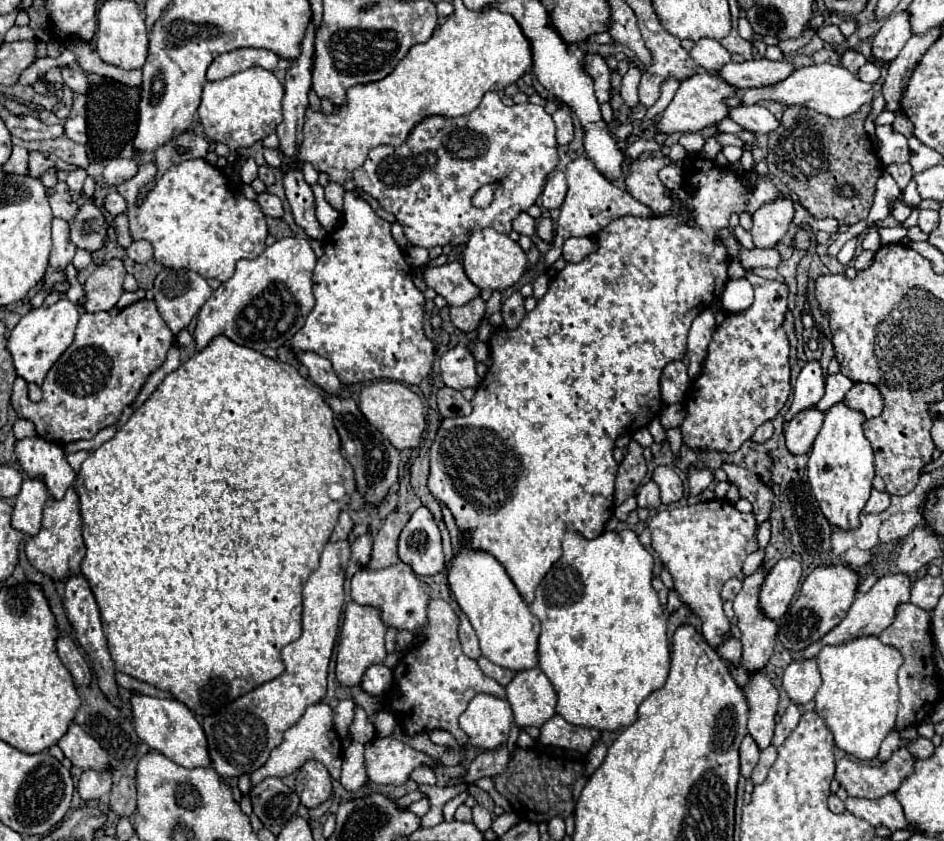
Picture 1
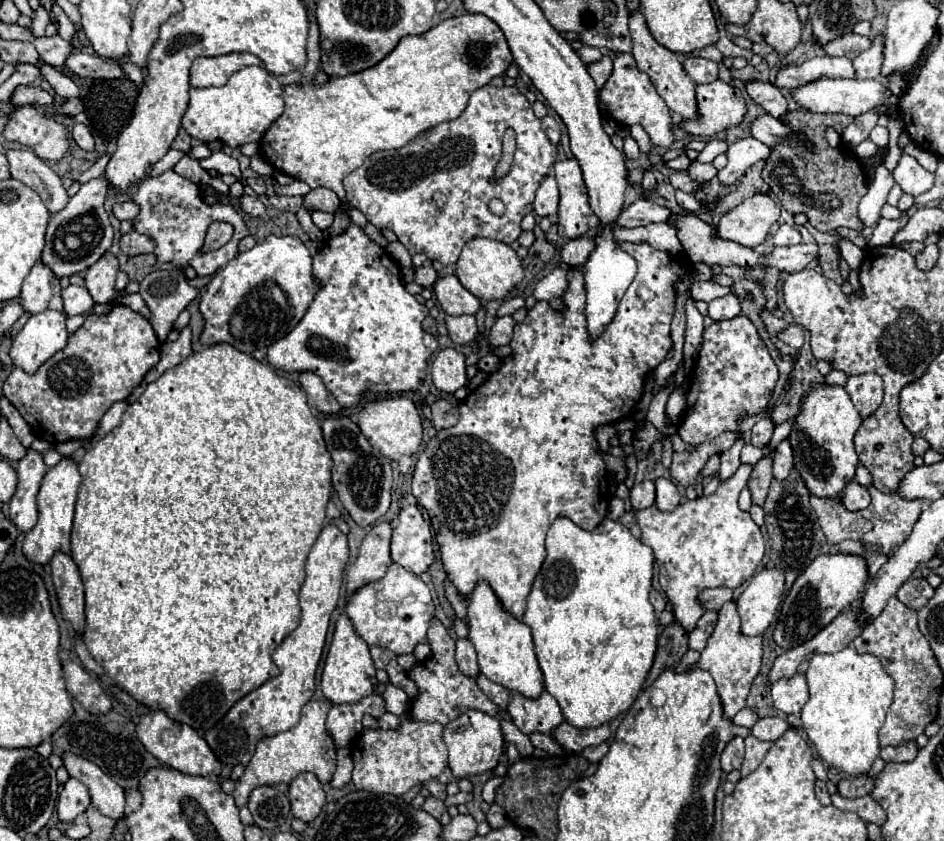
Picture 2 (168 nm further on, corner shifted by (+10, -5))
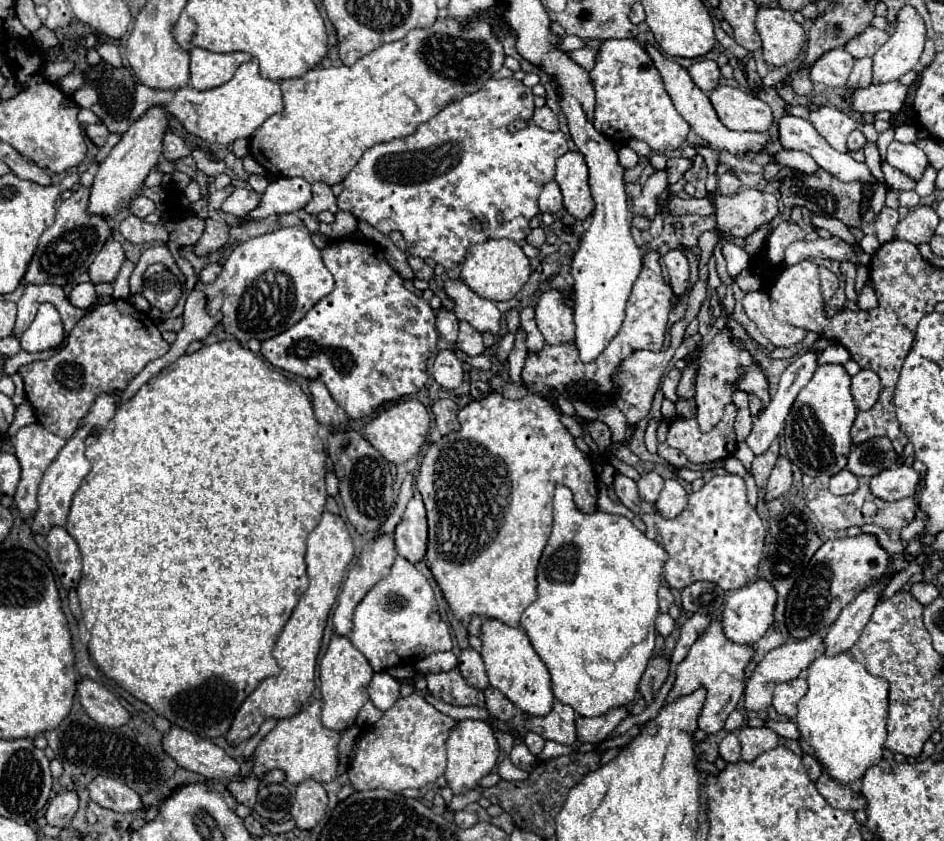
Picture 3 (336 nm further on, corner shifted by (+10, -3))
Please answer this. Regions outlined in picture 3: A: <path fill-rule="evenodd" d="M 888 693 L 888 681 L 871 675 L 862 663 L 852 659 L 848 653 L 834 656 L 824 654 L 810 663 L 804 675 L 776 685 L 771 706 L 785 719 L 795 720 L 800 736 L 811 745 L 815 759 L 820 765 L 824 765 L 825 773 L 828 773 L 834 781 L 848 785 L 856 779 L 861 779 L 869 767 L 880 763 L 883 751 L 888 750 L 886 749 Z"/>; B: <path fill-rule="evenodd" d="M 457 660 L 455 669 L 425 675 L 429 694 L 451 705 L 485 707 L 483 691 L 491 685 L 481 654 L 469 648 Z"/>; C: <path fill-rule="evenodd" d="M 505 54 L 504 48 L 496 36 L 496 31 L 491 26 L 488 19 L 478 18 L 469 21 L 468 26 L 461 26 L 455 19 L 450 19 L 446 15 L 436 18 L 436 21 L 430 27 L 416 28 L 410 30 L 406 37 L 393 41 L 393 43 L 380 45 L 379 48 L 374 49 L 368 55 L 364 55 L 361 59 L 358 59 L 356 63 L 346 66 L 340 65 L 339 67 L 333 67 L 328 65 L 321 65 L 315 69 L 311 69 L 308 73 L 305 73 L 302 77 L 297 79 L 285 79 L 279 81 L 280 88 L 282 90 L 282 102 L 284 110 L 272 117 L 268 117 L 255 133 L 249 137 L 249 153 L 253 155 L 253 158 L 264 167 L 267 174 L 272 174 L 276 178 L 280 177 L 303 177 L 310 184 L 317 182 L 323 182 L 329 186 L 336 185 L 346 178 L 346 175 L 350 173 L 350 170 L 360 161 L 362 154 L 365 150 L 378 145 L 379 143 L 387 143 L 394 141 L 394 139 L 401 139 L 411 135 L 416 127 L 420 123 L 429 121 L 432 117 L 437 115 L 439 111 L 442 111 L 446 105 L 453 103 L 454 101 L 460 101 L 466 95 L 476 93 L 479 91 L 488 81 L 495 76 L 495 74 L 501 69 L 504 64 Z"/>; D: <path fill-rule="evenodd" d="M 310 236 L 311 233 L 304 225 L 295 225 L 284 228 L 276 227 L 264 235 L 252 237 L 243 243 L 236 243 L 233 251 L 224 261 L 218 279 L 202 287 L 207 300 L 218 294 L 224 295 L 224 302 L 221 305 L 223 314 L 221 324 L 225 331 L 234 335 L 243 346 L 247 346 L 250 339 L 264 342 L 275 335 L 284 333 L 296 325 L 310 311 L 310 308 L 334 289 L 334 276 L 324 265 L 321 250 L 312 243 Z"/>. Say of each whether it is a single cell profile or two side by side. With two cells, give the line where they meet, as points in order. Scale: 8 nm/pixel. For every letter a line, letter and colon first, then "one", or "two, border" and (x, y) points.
A: two, border (804, 675), (807, 689), (797, 701), (795, 719)
B: two, border (457, 667), (461, 676), (471, 686), (478, 688), (482, 692)
C: one
D: one

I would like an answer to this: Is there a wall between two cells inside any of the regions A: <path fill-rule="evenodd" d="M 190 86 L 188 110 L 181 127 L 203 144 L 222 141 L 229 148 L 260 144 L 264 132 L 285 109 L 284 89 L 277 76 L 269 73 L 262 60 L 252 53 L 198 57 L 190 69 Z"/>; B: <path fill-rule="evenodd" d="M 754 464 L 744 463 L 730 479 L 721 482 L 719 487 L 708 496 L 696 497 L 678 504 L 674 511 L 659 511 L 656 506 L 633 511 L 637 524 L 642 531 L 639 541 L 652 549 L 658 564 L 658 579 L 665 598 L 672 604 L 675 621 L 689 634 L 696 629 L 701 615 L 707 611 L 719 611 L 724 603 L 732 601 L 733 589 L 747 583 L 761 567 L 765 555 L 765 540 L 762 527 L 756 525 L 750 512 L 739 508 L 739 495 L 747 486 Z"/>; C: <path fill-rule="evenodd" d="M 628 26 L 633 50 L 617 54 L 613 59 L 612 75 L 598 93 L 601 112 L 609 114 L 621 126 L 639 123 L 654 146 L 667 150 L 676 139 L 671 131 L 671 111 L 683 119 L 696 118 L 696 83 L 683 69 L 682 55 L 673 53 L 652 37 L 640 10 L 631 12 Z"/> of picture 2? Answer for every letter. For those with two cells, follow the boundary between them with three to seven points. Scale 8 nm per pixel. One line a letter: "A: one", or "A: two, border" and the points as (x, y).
A: two, border (262, 66), (244, 66), (236, 70), (219, 86), (191, 87)
B: two, border (732, 590), (727, 586), (704, 588), (697, 595), (697, 600), (705, 610)
C: two, border (631, 53), (635, 65), (649, 78), (649, 82), (670, 111)

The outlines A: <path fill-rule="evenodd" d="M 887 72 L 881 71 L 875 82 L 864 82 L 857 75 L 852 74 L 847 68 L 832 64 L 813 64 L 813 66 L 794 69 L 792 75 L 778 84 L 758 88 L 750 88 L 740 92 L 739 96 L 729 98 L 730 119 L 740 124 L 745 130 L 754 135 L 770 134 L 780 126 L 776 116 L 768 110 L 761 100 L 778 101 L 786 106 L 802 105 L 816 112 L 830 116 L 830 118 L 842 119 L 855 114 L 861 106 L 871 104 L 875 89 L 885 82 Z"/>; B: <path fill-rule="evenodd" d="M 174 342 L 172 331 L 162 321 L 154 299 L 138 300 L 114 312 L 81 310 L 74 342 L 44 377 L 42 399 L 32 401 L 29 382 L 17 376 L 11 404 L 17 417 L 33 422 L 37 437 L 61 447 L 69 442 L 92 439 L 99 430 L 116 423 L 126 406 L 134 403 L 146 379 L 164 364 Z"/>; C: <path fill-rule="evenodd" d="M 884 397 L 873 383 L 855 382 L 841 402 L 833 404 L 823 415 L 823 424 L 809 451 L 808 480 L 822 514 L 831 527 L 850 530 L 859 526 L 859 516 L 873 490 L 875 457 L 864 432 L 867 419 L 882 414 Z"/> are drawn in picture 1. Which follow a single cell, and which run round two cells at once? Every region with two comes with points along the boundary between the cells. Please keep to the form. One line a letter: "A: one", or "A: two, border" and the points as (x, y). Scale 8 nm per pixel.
A: two, border (739, 94), (743, 104), (751, 105), (756, 102), (758, 103)
B: one
C: two, border (843, 400), (855, 409), (859, 409), (866, 419)

